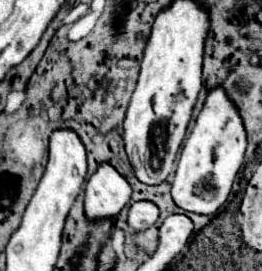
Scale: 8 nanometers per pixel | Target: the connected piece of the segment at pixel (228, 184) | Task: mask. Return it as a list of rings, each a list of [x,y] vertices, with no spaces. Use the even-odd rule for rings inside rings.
[[[218,85],[208,91],[204,107],[180,153],[176,175],[172,181],[174,203],[186,213],[190,211],[204,213],[204,215],[216,213],[232,189],[232,183],[244,159],[244,151],[246,151],[246,129],[240,111],[226,95],[224,87]],[[204,183],[208,183],[208,187]],[[204,191],[208,191],[210,195],[206,197]]]

